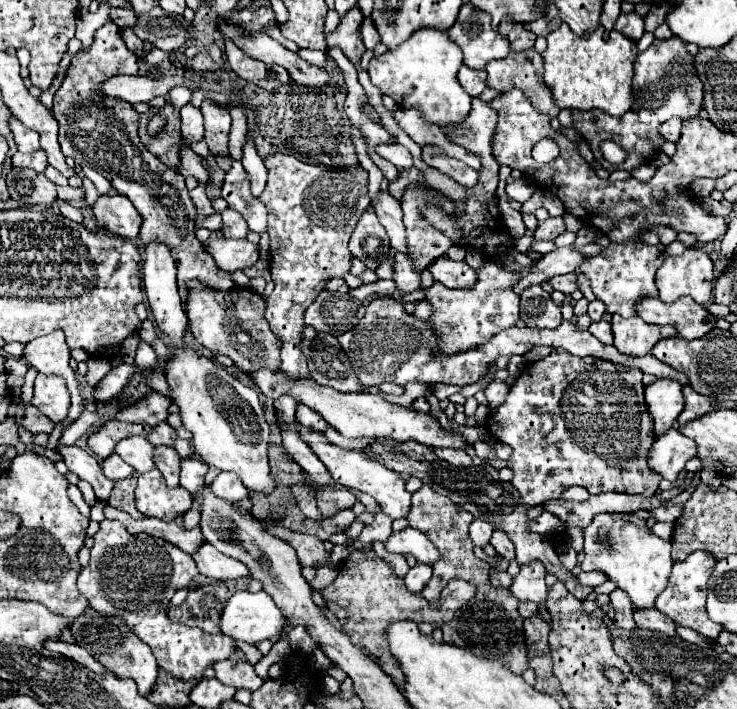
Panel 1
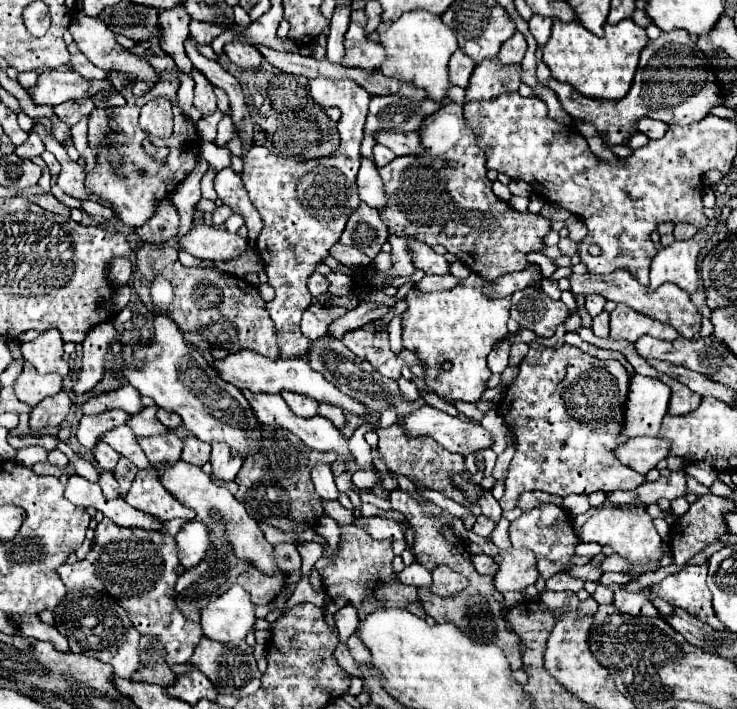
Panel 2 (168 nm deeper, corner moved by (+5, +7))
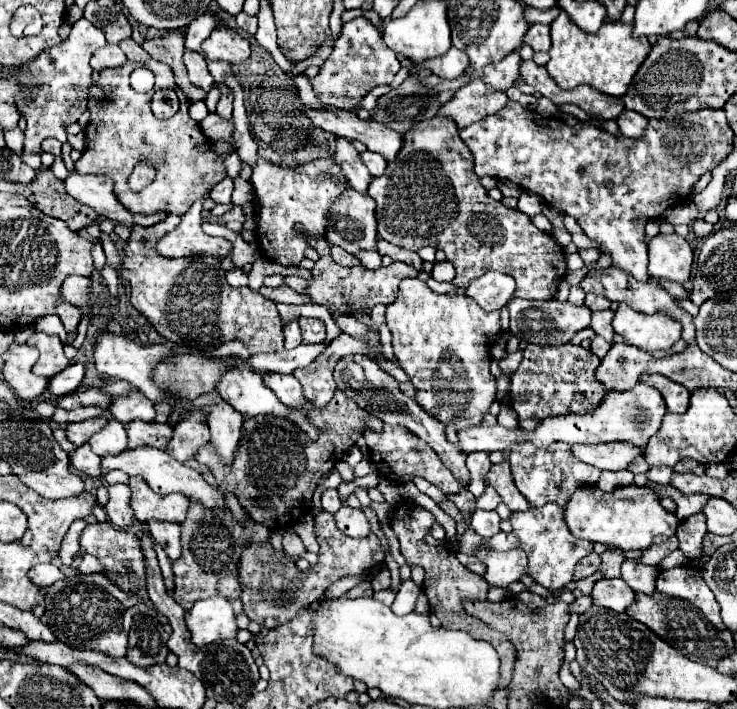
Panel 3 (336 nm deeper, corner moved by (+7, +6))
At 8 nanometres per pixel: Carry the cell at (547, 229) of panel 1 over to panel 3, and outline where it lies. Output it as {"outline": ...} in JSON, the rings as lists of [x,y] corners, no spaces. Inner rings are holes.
{"outline":[[[436,116],[432,120],[416,122],[412,130],[402,134],[402,138],[404,146],[396,156],[396,162],[388,162],[386,172],[378,178],[372,178],[368,186],[368,196],[376,200],[376,220],[380,238],[406,250],[420,250],[424,246],[444,250],[448,262],[452,262],[456,268],[456,276],[452,280],[456,288],[464,288],[468,286],[468,282],[486,274],[488,270],[496,270],[516,280],[516,298],[554,298],[558,284],[568,272],[564,248],[558,246],[558,242],[550,234],[540,232],[526,214],[522,214],[520,210],[510,210],[502,202],[496,202],[486,194],[484,186],[480,184],[480,178],[474,174],[472,154],[458,136],[456,124],[450,118]]]}

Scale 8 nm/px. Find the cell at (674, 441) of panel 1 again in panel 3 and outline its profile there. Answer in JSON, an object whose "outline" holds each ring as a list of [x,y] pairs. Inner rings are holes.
{"outline":[[[626,442],[612,444],[574,444],[572,454],[586,464],[592,464],[600,470],[624,470],[630,462],[640,458],[644,452]]]}

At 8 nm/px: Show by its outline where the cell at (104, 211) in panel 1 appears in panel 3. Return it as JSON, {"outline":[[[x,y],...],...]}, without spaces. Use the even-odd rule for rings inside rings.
{"outline":[[[148,60],[148,62],[124,62],[120,68],[106,68],[100,72],[98,80],[90,86],[88,90],[88,112],[90,112],[90,122],[84,130],[86,134],[86,148],[80,156],[80,160],[76,162],[76,170],[82,174],[82,172],[92,172],[92,174],[106,174],[114,180],[114,192],[116,196],[120,198],[120,202],[134,214],[156,214],[156,212],[168,212],[168,214],[186,214],[190,210],[190,206],[204,198],[214,184],[218,184],[220,180],[226,178],[226,170],[224,170],[224,158],[226,154],[216,154],[214,152],[214,144],[212,140],[208,140],[200,128],[200,124],[196,120],[192,120],[188,116],[188,98],[186,94],[176,86],[176,80],[174,80],[174,74],[170,70],[170,66],[166,66],[164,62],[158,62],[158,60]],[[138,66],[144,66],[148,70],[152,70],[152,74],[156,76],[156,84],[150,92],[146,94],[140,94],[136,92],[130,82],[128,82],[128,76],[134,68]],[[164,88],[172,88],[176,90],[178,98],[180,98],[180,110],[176,116],[172,118],[156,118],[150,110],[150,100],[152,100],[152,94],[156,90],[164,90]],[[96,90],[102,90],[106,94],[110,94],[110,100],[106,102],[98,102],[96,100]],[[142,158],[148,158],[148,164],[152,164],[156,168],[156,178],[152,180],[152,184],[148,184],[146,188],[142,188],[140,192],[132,192],[130,186],[128,186],[128,176],[132,174],[134,166],[142,160]]]}

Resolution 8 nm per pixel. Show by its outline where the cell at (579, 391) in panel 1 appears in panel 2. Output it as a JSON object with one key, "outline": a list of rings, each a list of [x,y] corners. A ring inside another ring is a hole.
{"outline":[[[562,345],[560,349],[536,351],[530,349],[524,361],[520,363],[520,373],[514,383],[506,389],[500,415],[514,435],[516,453],[506,475],[506,491],[500,499],[504,511],[516,507],[522,491],[546,491],[558,497],[572,493],[592,493],[592,491],[616,491],[616,489],[636,489],[646,483],[642,473],[622,465],[614,457],[614,449],[628,441],[622,433],[626,417],[626,399],[628,399],[630,375],[620,361],[600,361],[592,355],[582,353],[576,347]]]}

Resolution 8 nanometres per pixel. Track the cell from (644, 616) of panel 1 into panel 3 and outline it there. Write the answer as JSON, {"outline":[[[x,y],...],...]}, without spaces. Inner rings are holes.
{"outline":[[[622,578],[598,580],[590,596],[596,606],[602,606],[614,612],[626,612],[626,608],[634,602],[634,592]]]}

